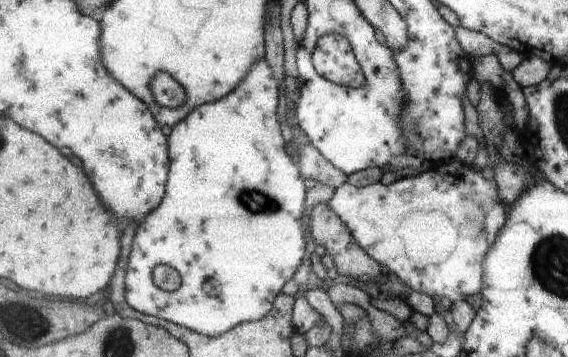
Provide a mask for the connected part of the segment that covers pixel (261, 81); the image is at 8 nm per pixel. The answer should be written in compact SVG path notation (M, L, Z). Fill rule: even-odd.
M268 58L258 59L256 64L253 64L252 71L249 72L243 83L239 84L239 87L233 93L220 100L200 105L199 109L191 112L172 128L172 133L168 138L173 173L170 173L168 181L168 195L165 196L164 203L139 225L133 242L133 251L128 269L127 294L128 300L135 309L144 314L163 318L194 329L208 336L222 336L235 329L239 324L264 320L276 307L276 299L283 293L285 285L297 275L303 261L309 261L308 257L312 247L307 245L305 224L309 223L310 219L306 216L306 223L301 223L301 221L303 220L302 215L305 217L305 205L308 205L308 193L312 183L304 178L300 164L288 152L289 143L283 137L283 127L281 127L281 121L279 121L281 96L279 80L270 61ZM161 264L172 265L181 272L184 279L184 286L181 289L170 292L164 290L155 281L154 271Z

